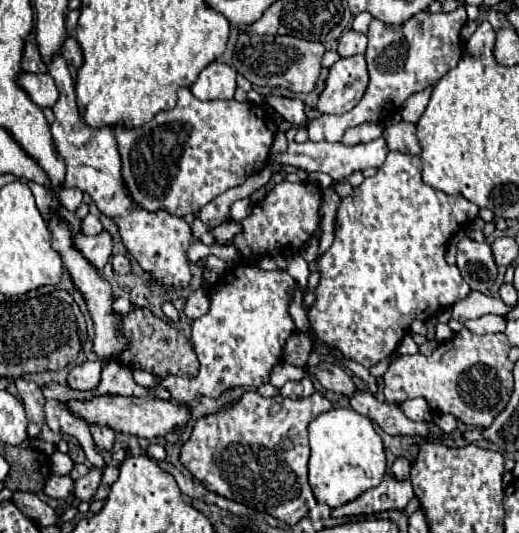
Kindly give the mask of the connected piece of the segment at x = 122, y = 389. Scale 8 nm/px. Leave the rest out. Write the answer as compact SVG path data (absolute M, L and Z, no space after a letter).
M106 363L104 371L102 371L102 381L96 389L82 393L80 397L98 397L104 393L112 393L112 395L122 395L122 397L145 397L149 391L142 389L140 385L134 383L132 379L132 369L126 365L118 365L118 363Z

